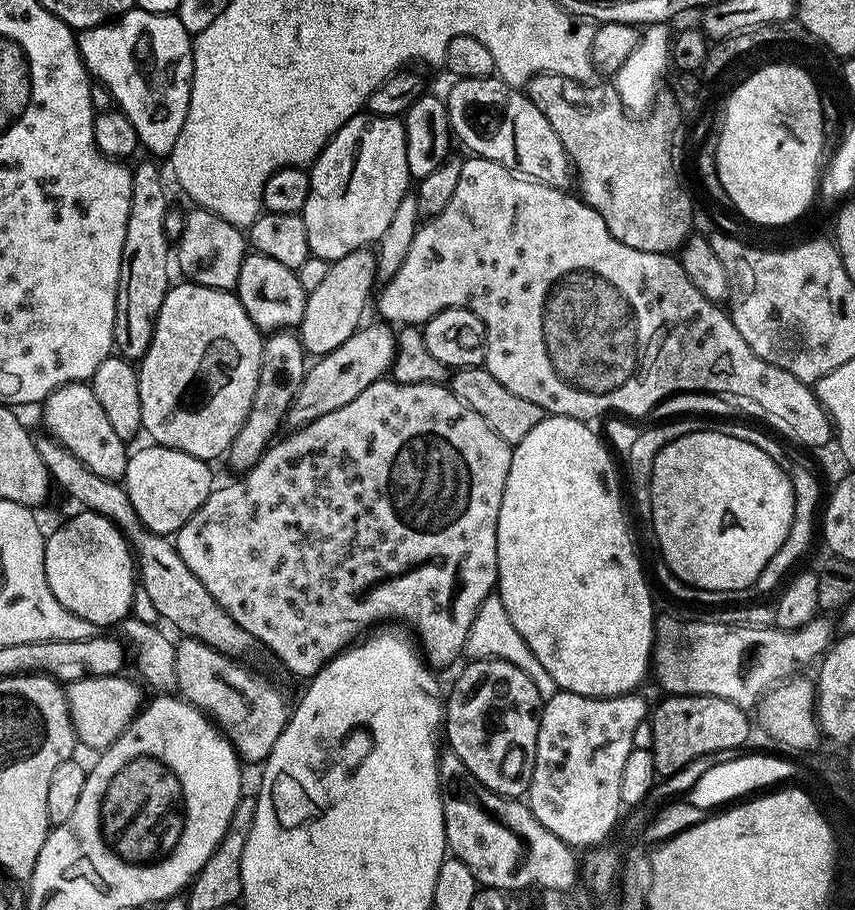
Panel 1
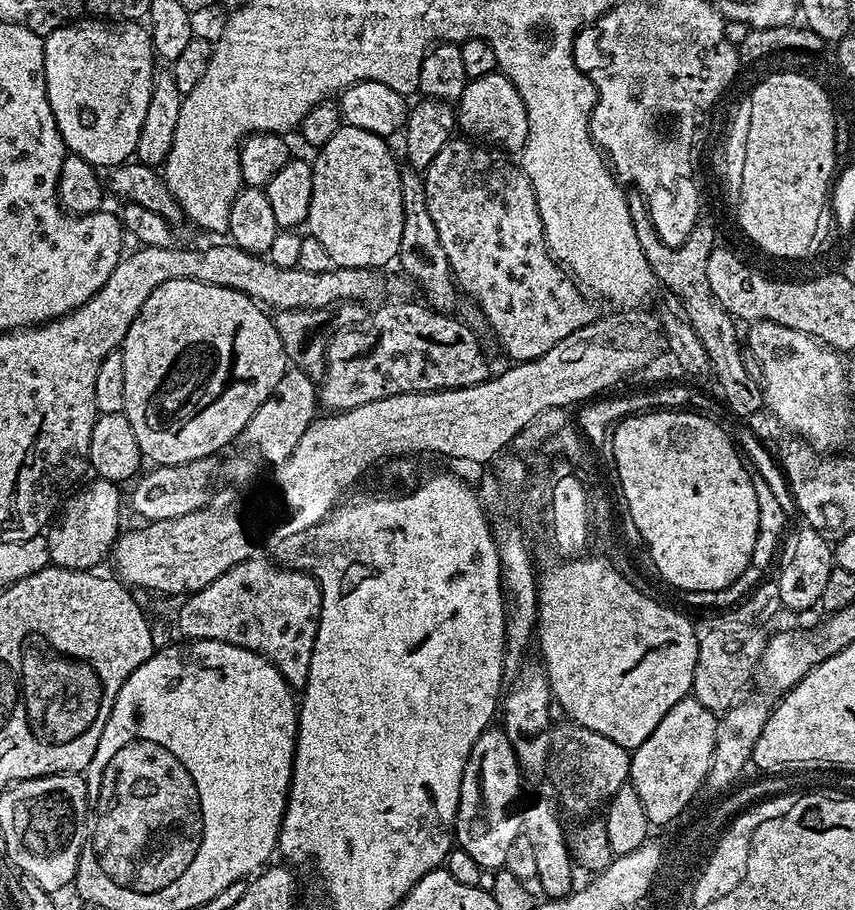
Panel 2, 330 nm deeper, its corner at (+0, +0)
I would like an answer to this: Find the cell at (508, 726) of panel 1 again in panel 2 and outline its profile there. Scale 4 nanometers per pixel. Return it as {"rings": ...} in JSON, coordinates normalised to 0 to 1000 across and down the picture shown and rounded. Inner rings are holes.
{"rings":[[[572,798],[554,815],[554,824],[550,824],[545,846],[540,851],[531,915],[532,926],[545,934],[554,947],[559,947],[563,956],[588,955],[599,936],[599,926],[609,922],[608,862],[608,838],[604,835],[601,820],[596,820],[596,811],[592,811],[588,799]]]}

